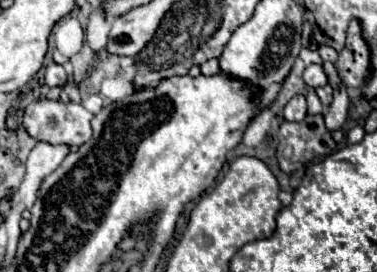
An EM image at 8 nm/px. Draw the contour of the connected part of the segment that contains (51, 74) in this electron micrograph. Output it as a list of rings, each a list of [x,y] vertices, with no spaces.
[[[49,64],[47,70],[45,70],[45,84],[47,86],[63,86],[67,82],[67,72],[61,64]]]

